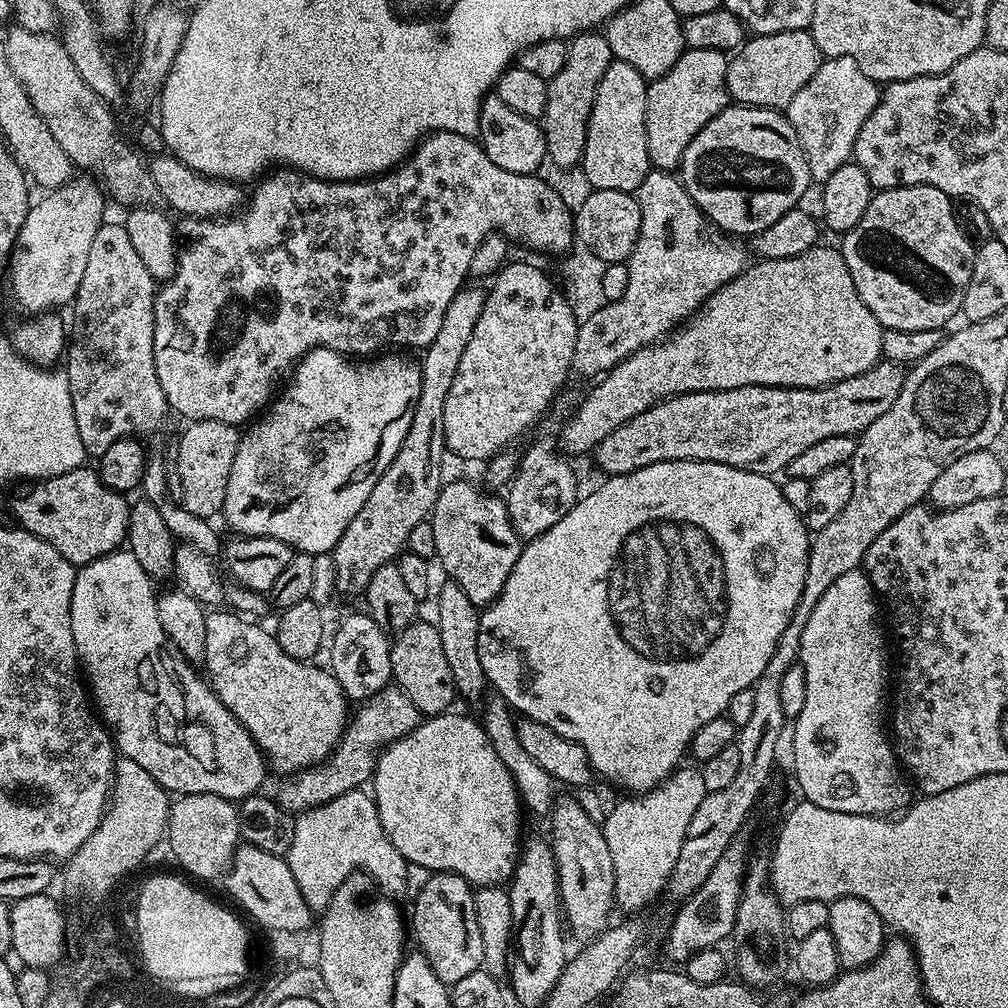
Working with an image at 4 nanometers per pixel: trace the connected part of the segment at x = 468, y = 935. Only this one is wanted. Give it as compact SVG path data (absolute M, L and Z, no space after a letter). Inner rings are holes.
M433 872L427 877L429 880L420 888L416 901L410 912L410 932L416 936L417 947L430 962L434 974L446 985L454 985L466 975L479 971L483 967L484 947L482 934L478 930L478 914L474 914L474 888L456 872Z

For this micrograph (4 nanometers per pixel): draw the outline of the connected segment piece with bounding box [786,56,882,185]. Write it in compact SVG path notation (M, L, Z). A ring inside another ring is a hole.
M833 56L821 63L819 70L794 94L786 109L790 126L798 134L798 142L808 159L815 183L824 185L838 166L852 160L854 142L862 130L862 122L874 114L880 101L881 85L871 80L854 62L854 58Z

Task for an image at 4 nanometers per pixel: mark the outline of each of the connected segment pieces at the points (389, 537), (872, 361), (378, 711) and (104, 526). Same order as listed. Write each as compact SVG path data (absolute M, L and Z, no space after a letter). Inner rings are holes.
M460 288L458 294L454 294L454 302L446 306L446 314L442 317L442 326L434 342L423 349L424 360L419 361L422 394L418 394L418 406L414 406L410 430L406 430L406 438L402 438L402 446L398 446L394 462L386 466L374 490L370 490L370 498L366 498L366 502L362 502L362 510L350 518L350 526L346 526L342 538L338 538L330 553L337 593L345 592L348 596L359 597L370 578L374 578L374 570L383 564L393 563L405 551L410 530L414 530L418 522L429 519L432 507L436 505L446 457L446 398L450 394L450 386L454 386L454 374L458 374L458 362L462 362L462 354L470 343L470 334L474 334L474 326L478 326L478 318L482 318L485 295L484 288Z
M817 246L794 258L757 259L749 263L741 276L705 300L671 334L631 352L625 360L603 373L558 435L559 447L572 458L583 452L591 453L602 438L614 434L622 422L630 422L630 418L653 408L661 400L687 392L717 392L742 386L825 388L827 384L837 384L881 363L884 334L878 318L874 318L866 302L862 302L839 247Z
M395 686L378 690L375 694L369 696L367 700L363 701L359 707L361 708L357 712L355 709L354 715L349 719L343 736L336 743L336 748L328 759L323 760L322 763L316 764L312 768L303 768L301 772L285 775L281 779L284 781L281 782L280 789L274 792L274 798L287 812L299 814L305 808L322 806L326 802L338 798L338 794L346 794L347 792L363 789L371 781L372 773L376 770L376 761L380 753L389 744L393 744L395 740L400 740L406 734L413 732L422 723L422 713L418 710L418 706L414 706L414 702L410 702L408 695L401 688Z
M81 466L61 476L33 483L29 487L32 489L12 504L15 523L21 529L50 542L62 558L77 566L117 551L128 534L129 501L124 501L127 499L113 488L106 487L95 467L88 467Z

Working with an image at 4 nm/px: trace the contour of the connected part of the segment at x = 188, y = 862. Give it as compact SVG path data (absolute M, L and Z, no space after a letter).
M214 794L177 795L168 810L167 842L172 847L173 858L189 872L189 877L214 879L231 864L232 856L241 843L237 805Z

